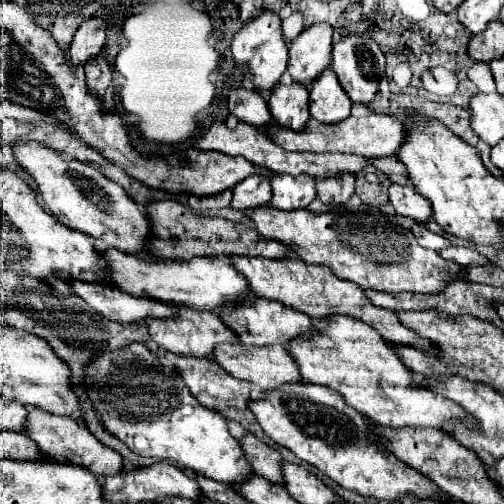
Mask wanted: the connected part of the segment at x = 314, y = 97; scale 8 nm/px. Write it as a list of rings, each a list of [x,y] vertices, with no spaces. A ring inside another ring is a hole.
[[[326,69],[314,79],[310,89],[310,115],[322,123],[338,123],[350,117],[350,99],[340,87],[336,73]]]

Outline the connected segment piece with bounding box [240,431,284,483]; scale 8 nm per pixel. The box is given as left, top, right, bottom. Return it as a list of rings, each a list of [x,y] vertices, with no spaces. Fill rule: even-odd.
[[[244,431],[240,439],[240,447],[256,475],[262,475],[272,483],[284,483],[282,471],[280,471],[280,463],[282,463],[280,453],[276,453],[272,447],[268,447],[250,431]]]

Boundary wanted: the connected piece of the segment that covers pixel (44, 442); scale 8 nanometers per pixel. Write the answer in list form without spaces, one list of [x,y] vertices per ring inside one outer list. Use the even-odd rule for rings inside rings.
[[[32,407],[28,411],[28,419],[24,421],[24,433],[38,445],[38,449],[42,451],[42,455],[56,459],[56,461],[64,461],[64,463],[76,463],[80,467],[84,467],[86,471],[90,471],[92,475],[114,475],[118,473],[118,469],[124,467],[124,459],[122,455],[118,455],[116,451],[112,451],[110,447],[102,445],[90,431],[86,425],[78,423],[72,417],[66,415],[52,415],[44,409]]]

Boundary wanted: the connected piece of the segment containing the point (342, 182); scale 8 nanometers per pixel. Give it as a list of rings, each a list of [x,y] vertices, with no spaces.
[[[332,175],[332,179],[318,179],[316,193],[326,205],[344,205],[354,193],[354,175]]]

